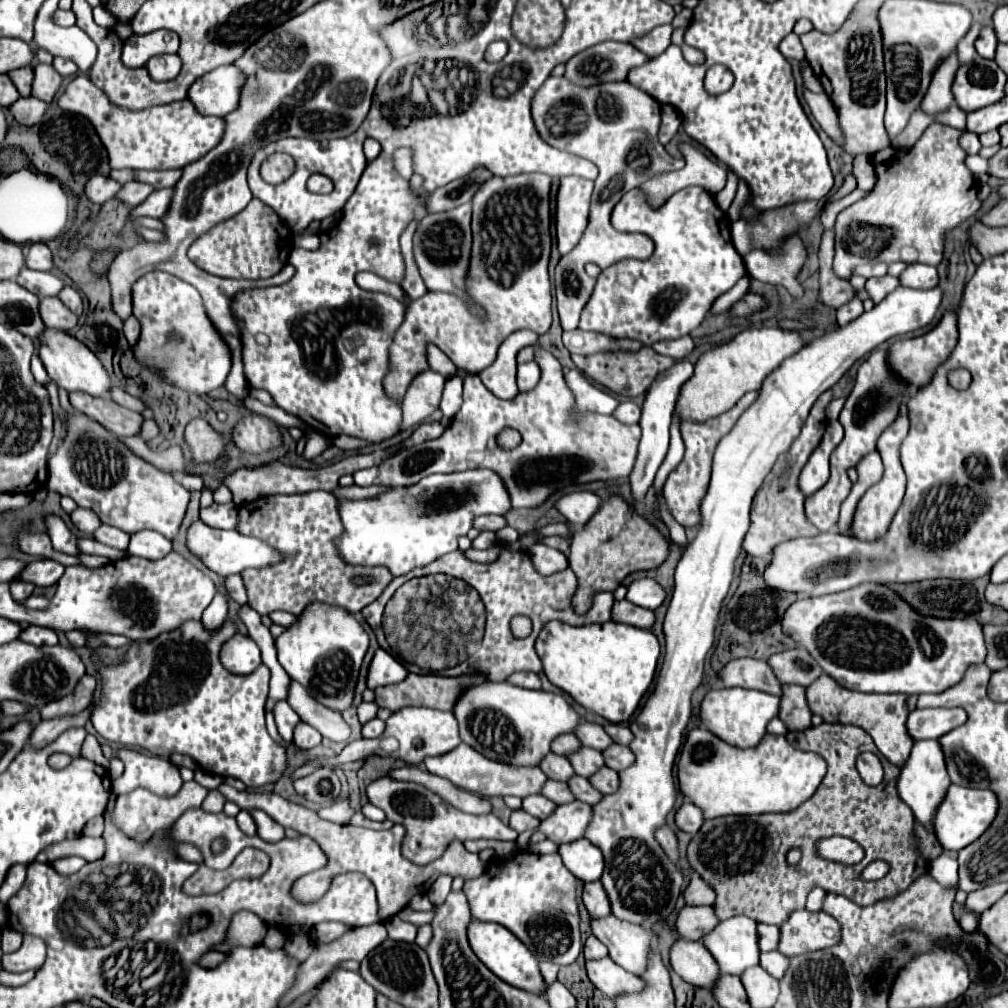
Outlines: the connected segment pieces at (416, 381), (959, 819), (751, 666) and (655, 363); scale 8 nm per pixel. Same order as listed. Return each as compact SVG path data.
M424 369L410 381L406 395L404 395L402 429L420 425L424 419L428 419L438 409L444 381L446 377L436 373L434 369Z
M950 785L950 791L946 795L946 803L938 807L938 819L934 821L934 831L944 849L960 851L966 845L974 843L996 819L998 815L998 797L990 789L970 789L960 785Z
M734 659L722 669L726 687L758 689L770 695L782 695L782 683L764 659Z
M642 347L640 351L634 351L634 353L630 353L630 351L602 351L602 353L594 353L588 357L572 355L572 361L590 379L594 379L600 385L608 387L610 391L614 391L618 395L626 395L626 397L638 397L638 395L646 393L646 389L650 387L654 377L674 365L672 357L660 355L652 347Z

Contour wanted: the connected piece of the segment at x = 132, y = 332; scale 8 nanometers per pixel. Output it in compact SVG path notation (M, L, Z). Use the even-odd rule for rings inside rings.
M130 315L130 317L124 321L124 331L126 331L128 343L134 345L134 343L138 341L138 337L140 337L140 321L138 321L134 315Z

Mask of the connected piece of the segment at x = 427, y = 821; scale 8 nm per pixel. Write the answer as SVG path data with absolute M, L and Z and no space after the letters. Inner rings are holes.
M378 777L366 787L366 795L372 805L380 807L386 813L386 819L392 823L402 823L406 827L406 839L402 853L412 863L430 863L436 857L442 855L446 845L452 839L500 839L500 841L516 841L518 833L504 825L494 813L484 815L470 815L462 813L454 807L450 807L446 801L436 797L432 791L426 791L426 787L418 787L416 783L396 781L390 777Z

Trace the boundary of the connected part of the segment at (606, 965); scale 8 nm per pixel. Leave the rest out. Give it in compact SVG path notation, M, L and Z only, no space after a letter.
M610 957L600 959L600 961L586 961L586 971L594 987L600 989L610 999L646 989L646 983L642 979L618 967Z

